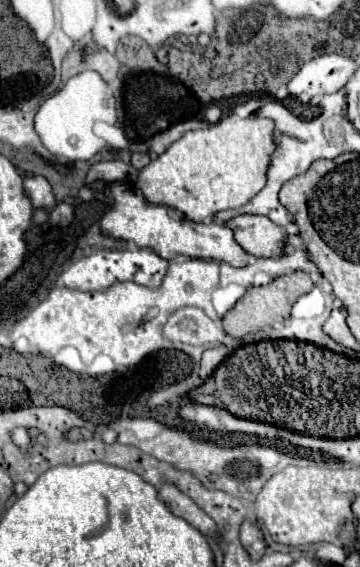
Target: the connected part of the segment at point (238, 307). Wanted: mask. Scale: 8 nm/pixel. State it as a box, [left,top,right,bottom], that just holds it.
[223,272,313,338]

